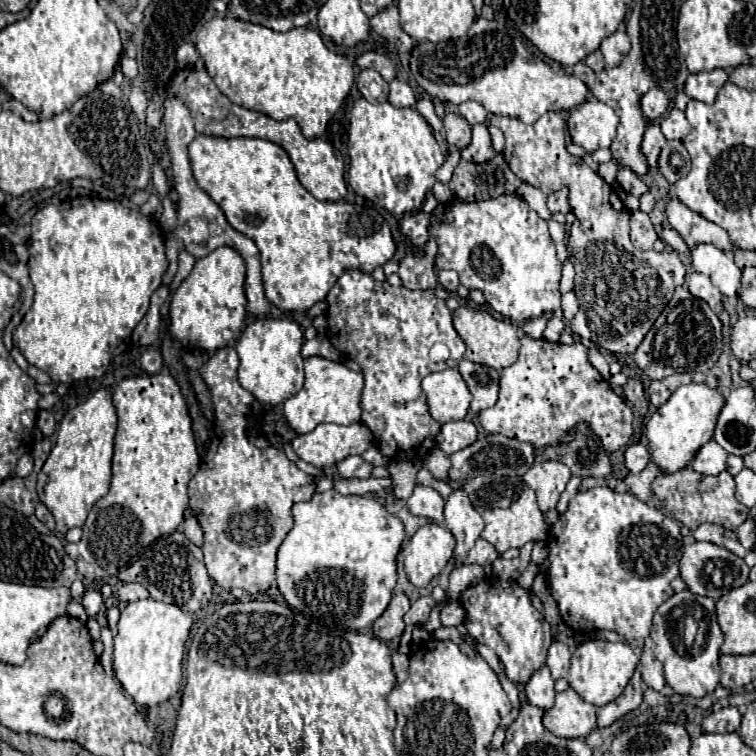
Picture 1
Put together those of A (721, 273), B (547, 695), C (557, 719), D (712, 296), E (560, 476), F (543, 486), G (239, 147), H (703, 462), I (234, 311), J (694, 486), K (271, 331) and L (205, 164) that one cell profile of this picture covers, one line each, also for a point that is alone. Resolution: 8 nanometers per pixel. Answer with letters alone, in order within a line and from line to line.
A
B
C
D
E F
G L
H
I
J
K

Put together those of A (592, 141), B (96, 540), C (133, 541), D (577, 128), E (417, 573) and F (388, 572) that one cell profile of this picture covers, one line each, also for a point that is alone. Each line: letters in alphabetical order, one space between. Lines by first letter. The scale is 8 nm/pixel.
A D
B C
E
F

